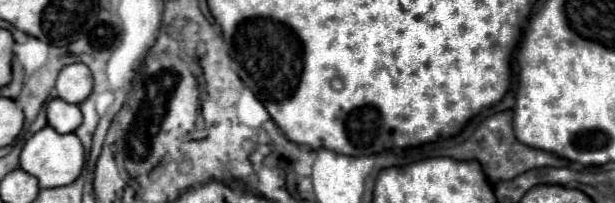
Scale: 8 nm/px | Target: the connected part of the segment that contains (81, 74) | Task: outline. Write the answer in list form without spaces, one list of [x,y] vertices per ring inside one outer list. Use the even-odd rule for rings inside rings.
[[[69,64],[59,72],[55,96],[67,104],[81,104],[93,92],[93,76],[85,64]]]

